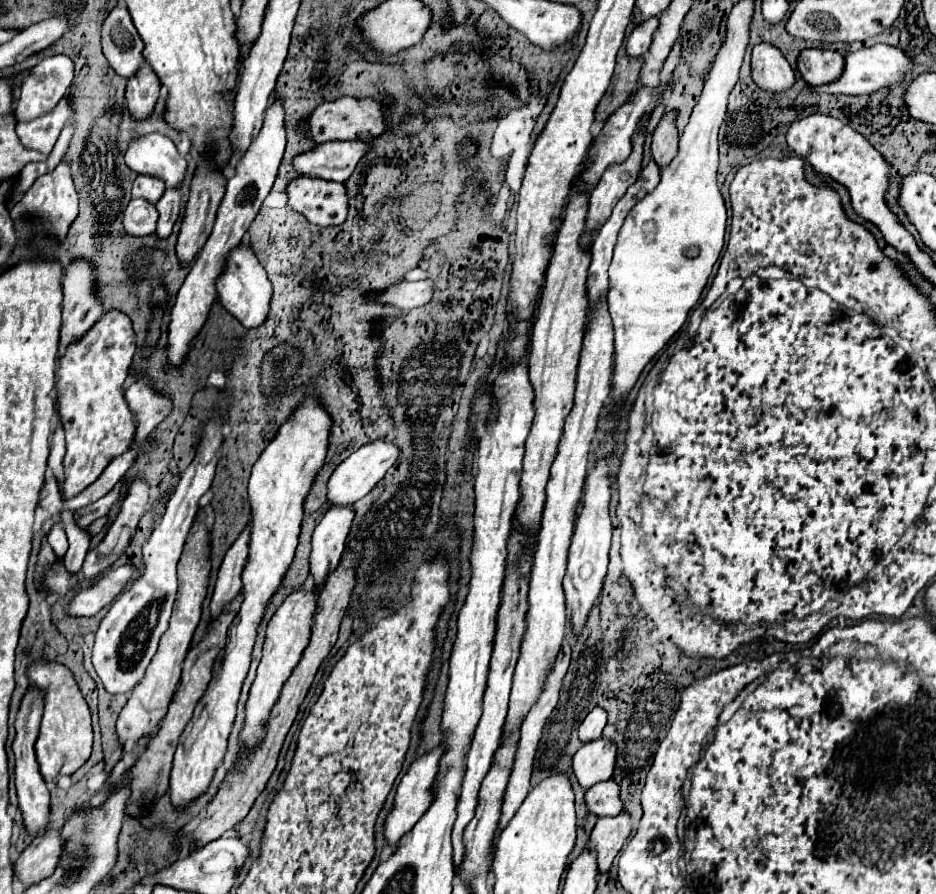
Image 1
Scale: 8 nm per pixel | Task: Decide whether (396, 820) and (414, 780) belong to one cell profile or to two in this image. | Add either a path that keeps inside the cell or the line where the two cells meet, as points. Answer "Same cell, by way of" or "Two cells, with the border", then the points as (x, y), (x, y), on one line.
Same cell, by way of (408, 794)

